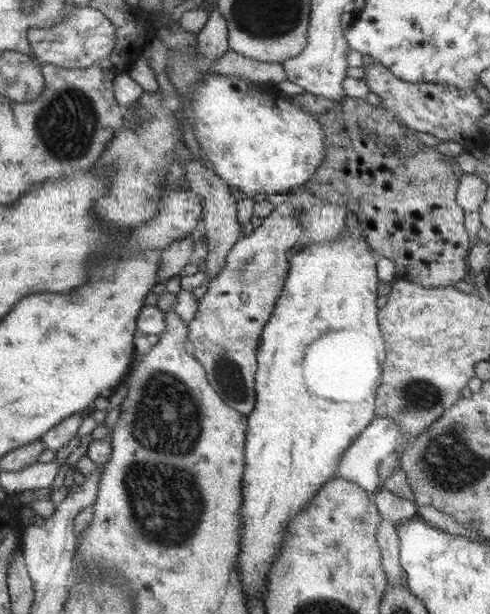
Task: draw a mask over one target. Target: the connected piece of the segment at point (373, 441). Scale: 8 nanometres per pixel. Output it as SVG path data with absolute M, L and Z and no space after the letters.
M378 415L362 433L359 433L352 445L349 445L346 453L343 453L335 477L340 476L349 479L374 496L377 489L381 486L380 477L378 476L378 465L380 465L381 460L388 461L388 455L394 453L395 449L403 441L405 439L401 434L401 427L397 425L396 420L391 417Z

